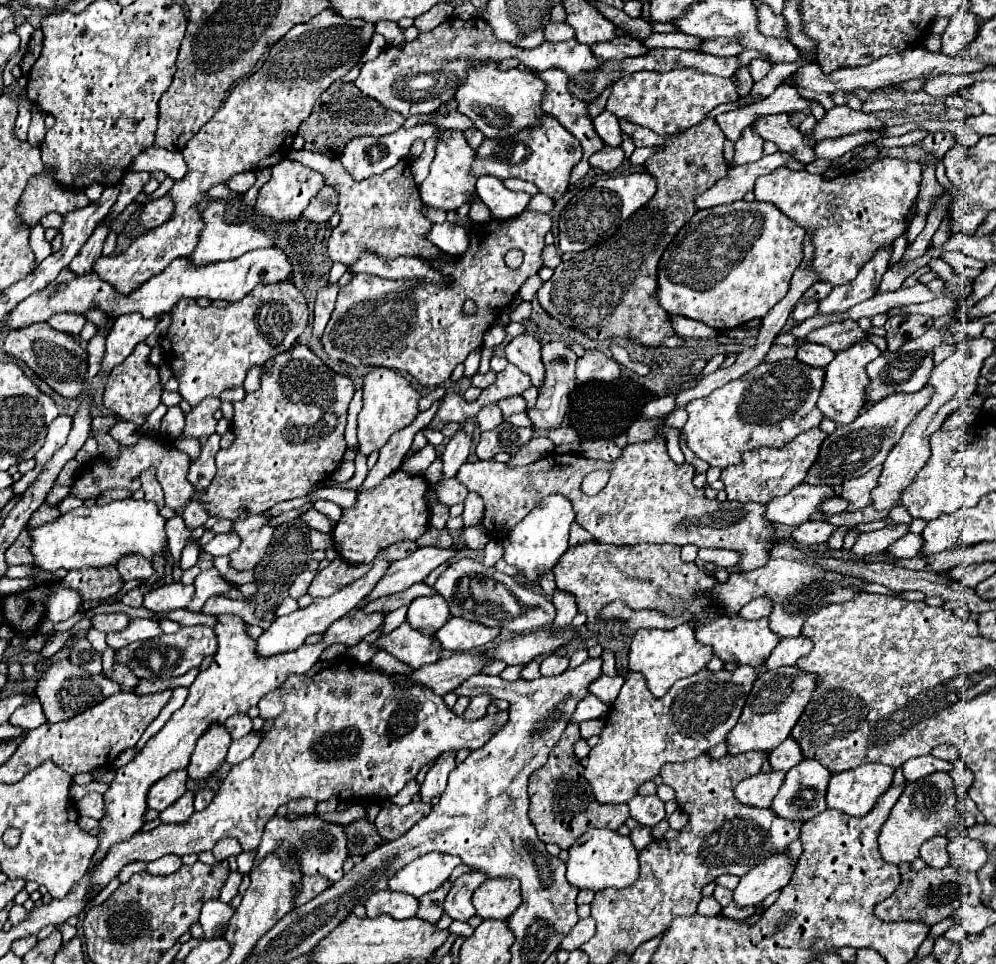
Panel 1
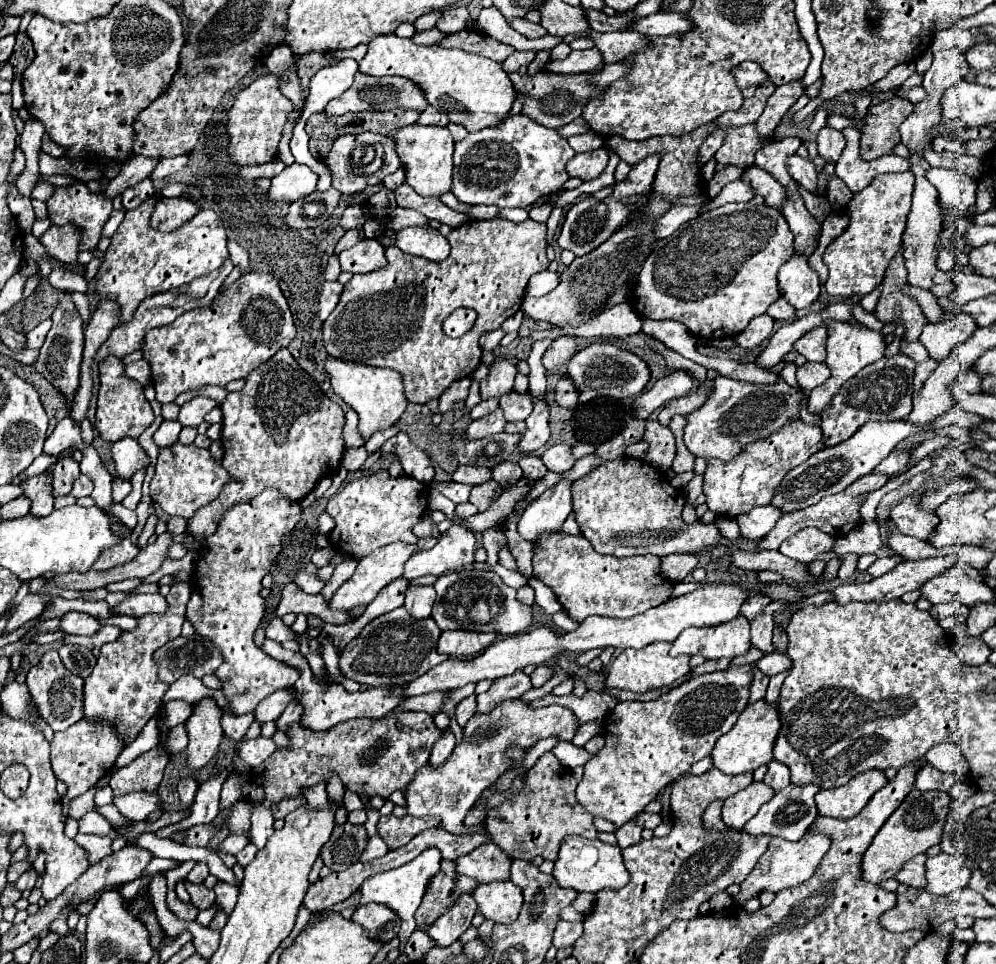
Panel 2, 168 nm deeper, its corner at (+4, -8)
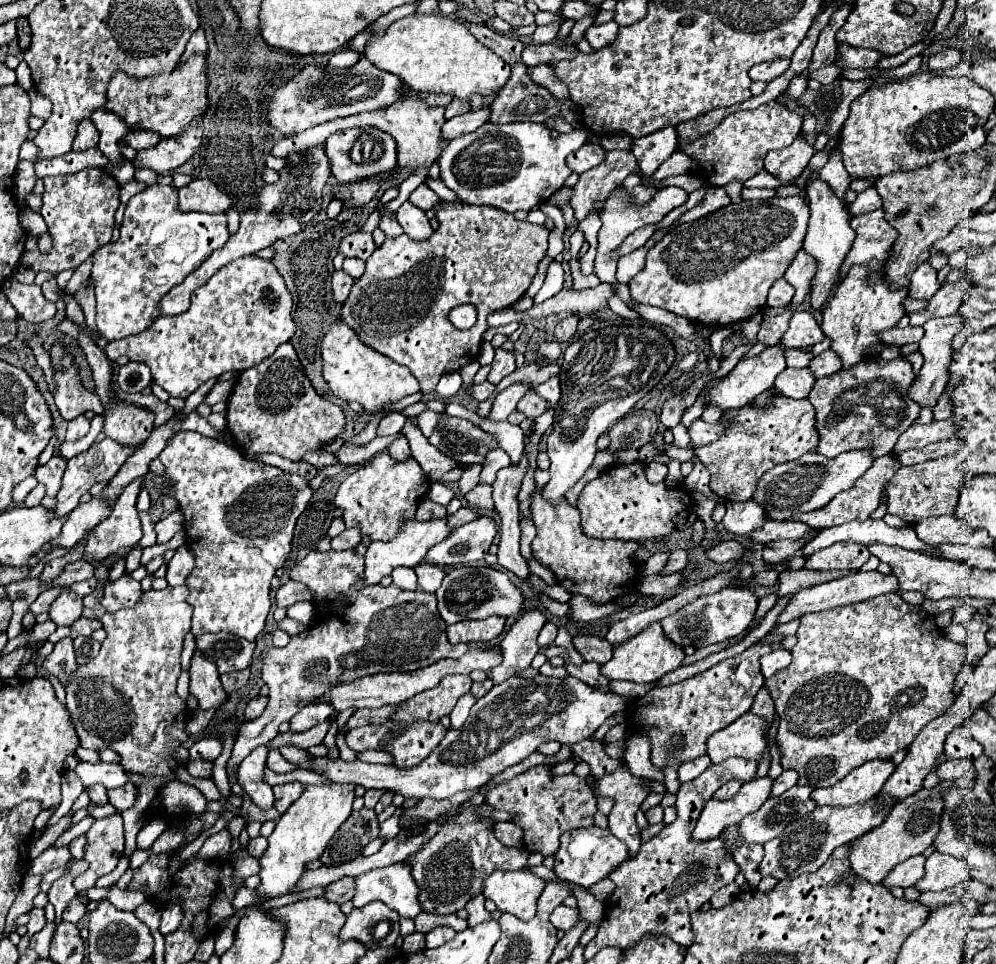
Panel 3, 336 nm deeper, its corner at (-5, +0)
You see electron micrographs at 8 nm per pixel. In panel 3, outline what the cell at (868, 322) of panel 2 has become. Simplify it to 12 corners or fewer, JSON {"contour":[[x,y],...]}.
{"contour":[[957,313],[925,323],[925,363],[911,399],[933,407],[947,387],[951,341],[967,327]]}

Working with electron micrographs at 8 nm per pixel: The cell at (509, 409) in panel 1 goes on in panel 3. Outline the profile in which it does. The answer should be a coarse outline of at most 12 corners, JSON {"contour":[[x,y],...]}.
{"contour":[[527,391],[517,411],[527,417],[539,417],[547,401],[535,391]]}

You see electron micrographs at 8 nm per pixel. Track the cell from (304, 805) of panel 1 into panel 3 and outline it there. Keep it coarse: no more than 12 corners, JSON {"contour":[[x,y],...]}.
{"contour":[[299,781],[275,785],[275,809],[285,813],[305,791]]}

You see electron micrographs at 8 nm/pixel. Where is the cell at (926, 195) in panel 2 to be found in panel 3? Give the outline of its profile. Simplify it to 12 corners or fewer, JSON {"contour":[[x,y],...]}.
{"contour":[[923,263],[911,277],[909,295],[931,299],[939,291],[937,271]]}

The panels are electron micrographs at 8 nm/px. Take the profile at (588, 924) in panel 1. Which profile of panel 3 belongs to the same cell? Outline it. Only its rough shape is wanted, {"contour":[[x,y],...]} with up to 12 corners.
{"contour":[[559,905],[551,923],[569,931],[579,923],[579,911]]}

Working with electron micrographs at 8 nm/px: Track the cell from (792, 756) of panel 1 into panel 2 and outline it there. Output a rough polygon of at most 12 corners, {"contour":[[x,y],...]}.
{"contour":[[778,761],[768,763],[764,783],[776,793],[790,783],[790,771]]}

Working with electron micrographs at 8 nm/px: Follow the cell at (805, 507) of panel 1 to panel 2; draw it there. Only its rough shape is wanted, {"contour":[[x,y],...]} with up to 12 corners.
{"contour":[[754,507],[736,517],[744,539],[764,537],[782,511]]}

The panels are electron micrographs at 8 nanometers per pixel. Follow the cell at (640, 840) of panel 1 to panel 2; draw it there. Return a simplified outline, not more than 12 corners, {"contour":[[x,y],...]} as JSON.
{"contour":[[634,821],[616,829],[622,849],[638,843],[642,829]]}

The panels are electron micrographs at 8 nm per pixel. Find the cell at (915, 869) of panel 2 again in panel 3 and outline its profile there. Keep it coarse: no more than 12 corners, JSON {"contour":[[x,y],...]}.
{"contour":[[909,857],[885,879],[885,887],[911,887],[925,875],[925,857]]}

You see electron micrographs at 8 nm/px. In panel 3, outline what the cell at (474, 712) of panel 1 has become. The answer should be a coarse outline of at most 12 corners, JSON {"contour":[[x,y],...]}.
{"contour":[[541,611],[523,613],[501,641],[503,663],[489,673],[499,685],[531,667]]}

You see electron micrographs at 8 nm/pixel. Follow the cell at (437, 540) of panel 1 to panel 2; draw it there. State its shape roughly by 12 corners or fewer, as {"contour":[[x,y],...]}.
{"contour":[[430,509],[414,525],[416,537],[438,537],[440,531],[430,519]]}

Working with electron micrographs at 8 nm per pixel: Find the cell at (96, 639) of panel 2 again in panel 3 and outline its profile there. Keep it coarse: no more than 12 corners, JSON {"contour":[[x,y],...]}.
{"contour":[[79,619],[71,627],[71,637],[89,637],[103,623],[97,619]]}

